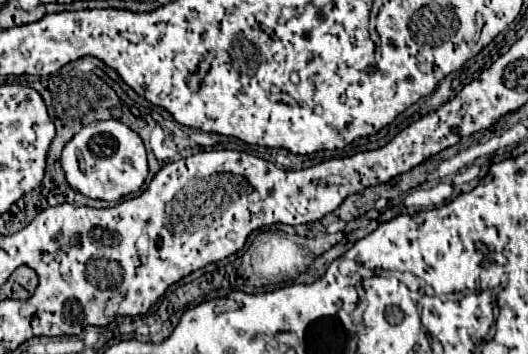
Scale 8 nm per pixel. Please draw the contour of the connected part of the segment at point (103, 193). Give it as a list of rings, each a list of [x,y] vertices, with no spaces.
[[[118,120],[96,122],[84,126],[62,150],[62,168],[68,184],[88,198],[116,202],[128,194],[136,194],[146,176],[148,160],[142,138]]]

